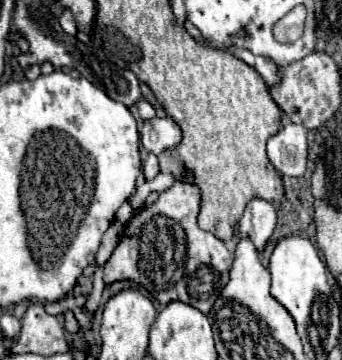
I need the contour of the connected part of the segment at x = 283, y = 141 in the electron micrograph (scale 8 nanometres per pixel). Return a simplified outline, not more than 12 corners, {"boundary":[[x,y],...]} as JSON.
{"boundary":[[286,122],[268,140],[268,158],[284,176],[302,176],[308,130]]}

